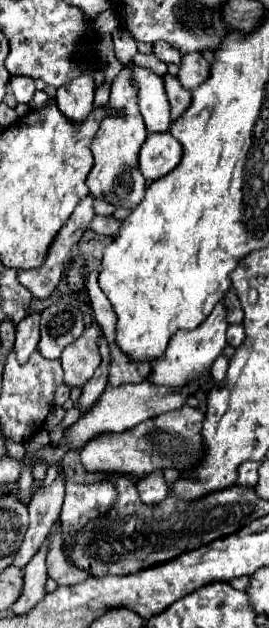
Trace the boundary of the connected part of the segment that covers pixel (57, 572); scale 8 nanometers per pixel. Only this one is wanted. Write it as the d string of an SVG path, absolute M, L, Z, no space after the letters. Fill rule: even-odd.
M58 518L56 528L54 528L54 534L50 534L52 536L52 542L50 542L46 559L48 577L51 577L58 585L83 582L90 578L90 574L77 568L65 558L62 551L61 528L62 523L60 518Z

